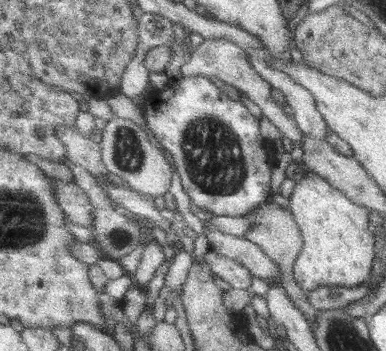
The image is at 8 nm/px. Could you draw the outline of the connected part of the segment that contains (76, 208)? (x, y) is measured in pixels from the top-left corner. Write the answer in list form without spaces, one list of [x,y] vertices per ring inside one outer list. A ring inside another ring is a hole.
[[[53,179],[53,183],[59,203],[62,204],[70,221],[88,228],[93,227],[96,222],[96,208],[87,193],[75,181],[65,183],[60,179]]]

